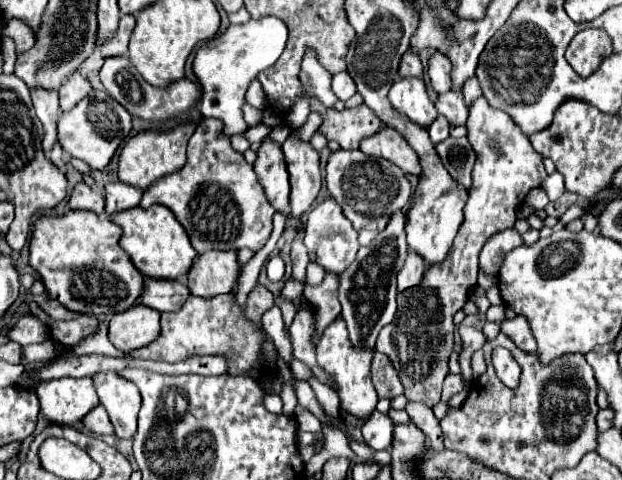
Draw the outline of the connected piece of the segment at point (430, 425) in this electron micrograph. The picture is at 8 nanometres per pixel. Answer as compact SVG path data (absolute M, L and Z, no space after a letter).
M409 402L407 404L407 414L411 418L411 422L425 432L429 444L433 450L445 450L443 446L443 438L441 438L441 430L439 430L439 420L435 418L433 410L425 404L415 404L415 402Z

